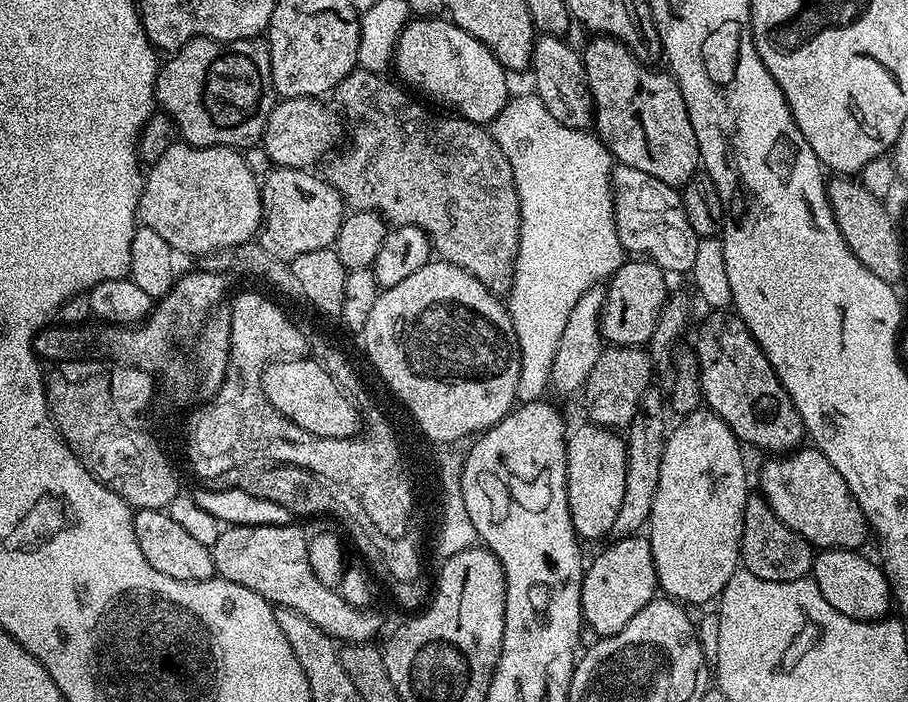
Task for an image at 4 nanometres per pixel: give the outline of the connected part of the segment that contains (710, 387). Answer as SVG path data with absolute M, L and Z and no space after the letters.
M722 310L709 313L698 330L694 355L703 403L730 426L743 445L786 454L803 443L806 433L797 407L739 316Z

